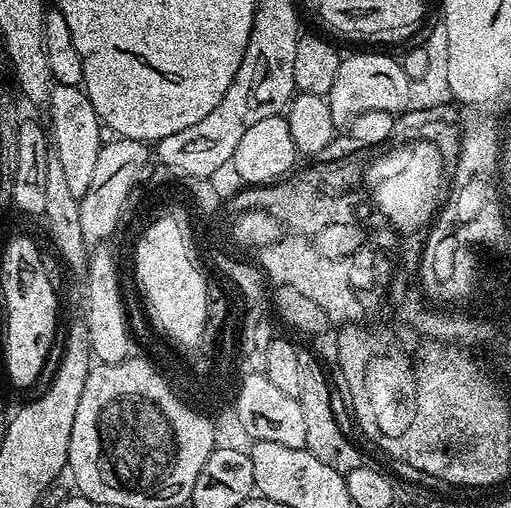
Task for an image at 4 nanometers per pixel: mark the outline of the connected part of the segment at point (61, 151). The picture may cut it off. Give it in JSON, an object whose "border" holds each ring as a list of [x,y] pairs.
{"border":[[[56,84],[46,103],[46,109],[48,109],[49,118],[52,119],[50,138],[54,147],[54,154],[62,162],[63,173],[66,174],[67,185],[70,186],[71,193],[74,194],[76,200],[80,201],[86,194],[86,190],[90,190],[90,181],[94,179],[94,166],[98,162],[98,154],[102,147],[99,138],[100,116],[94,110],[88,93],[84,91],[83,87],[76,87],[74,85]]]}

